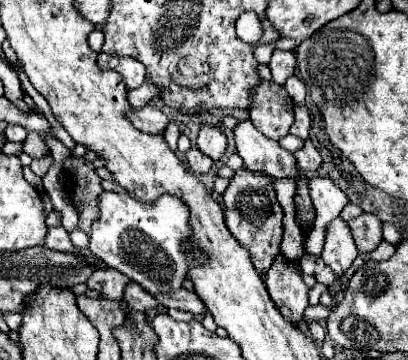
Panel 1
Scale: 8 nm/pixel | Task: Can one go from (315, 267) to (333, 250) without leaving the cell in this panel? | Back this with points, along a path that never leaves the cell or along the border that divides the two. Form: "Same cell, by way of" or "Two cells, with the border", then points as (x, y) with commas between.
Two cells, with the border (321, 257), (322, 260), (332, 269), (332, 272), (335, 276), (335, 280), (329, 286)

